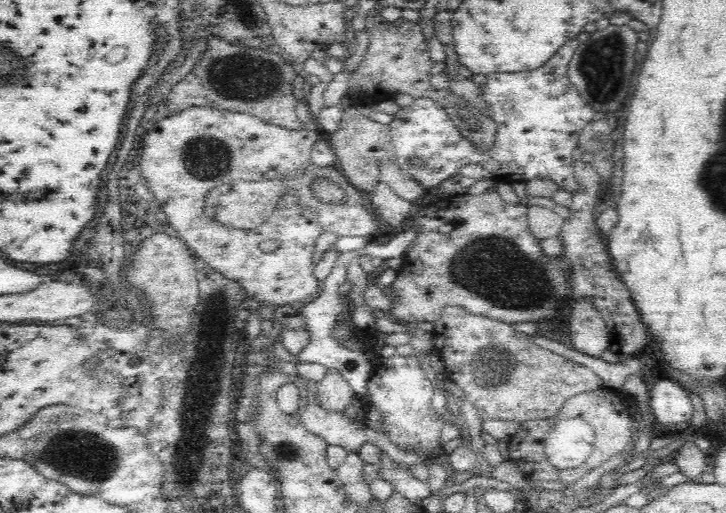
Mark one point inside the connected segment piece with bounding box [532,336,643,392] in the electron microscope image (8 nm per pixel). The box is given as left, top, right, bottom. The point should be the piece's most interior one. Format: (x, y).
(612, 375)

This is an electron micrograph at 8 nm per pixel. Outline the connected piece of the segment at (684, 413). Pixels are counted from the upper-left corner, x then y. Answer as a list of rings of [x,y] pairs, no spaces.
[[[669,378],[651,383],[649,402],[660,427],[691,422],[694,407],[688,394],[686,388]]]

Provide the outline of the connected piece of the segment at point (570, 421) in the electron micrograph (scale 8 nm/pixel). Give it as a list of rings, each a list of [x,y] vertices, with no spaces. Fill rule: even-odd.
[[[570,417],[556,422],[548,433],[545,453],[558,471],[576,469],[590,456],[595,430],[583,418]]]

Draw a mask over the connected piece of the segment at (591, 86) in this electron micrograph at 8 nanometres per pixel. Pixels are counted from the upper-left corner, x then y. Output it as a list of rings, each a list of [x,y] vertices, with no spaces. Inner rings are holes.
[[[609,25],[606,30],[597,30],[585,44],[580,43],[574,51],[568,68],[568,77],[598,116],[617,110],[630,99],[637,75],[635,54],[638,43],[639,34],[630,30],[629,26]],[[600,60],[604,64],[600,64]]]

